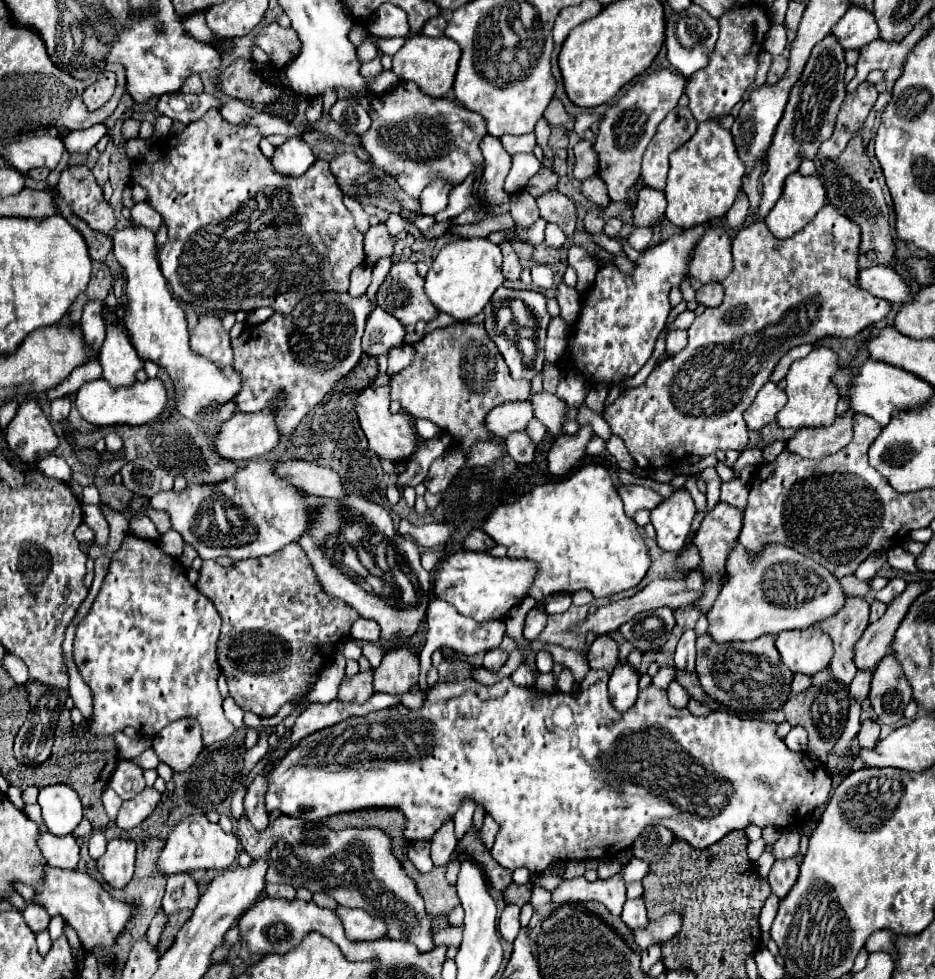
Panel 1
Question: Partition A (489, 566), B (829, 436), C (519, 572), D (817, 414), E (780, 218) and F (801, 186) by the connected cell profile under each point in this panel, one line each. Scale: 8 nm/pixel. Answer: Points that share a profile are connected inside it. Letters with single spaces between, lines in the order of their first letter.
A C
B
D
E F

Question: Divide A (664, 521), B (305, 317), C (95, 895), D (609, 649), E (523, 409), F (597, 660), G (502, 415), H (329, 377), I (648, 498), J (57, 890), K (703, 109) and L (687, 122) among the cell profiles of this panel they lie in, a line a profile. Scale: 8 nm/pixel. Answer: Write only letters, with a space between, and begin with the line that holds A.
A
B H
C J
D F
E G
I
K
L

